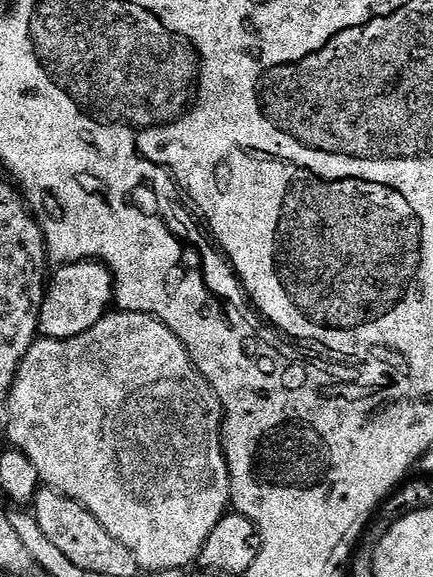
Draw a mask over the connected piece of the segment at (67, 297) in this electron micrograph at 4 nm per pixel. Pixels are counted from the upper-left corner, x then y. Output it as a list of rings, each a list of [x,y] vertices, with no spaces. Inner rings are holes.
[[[67,262],[49,275],[44,304],[40,308],[38,332],[44,338],[71,338],[88,332],[111,309],[114,276],[103,262]]]

